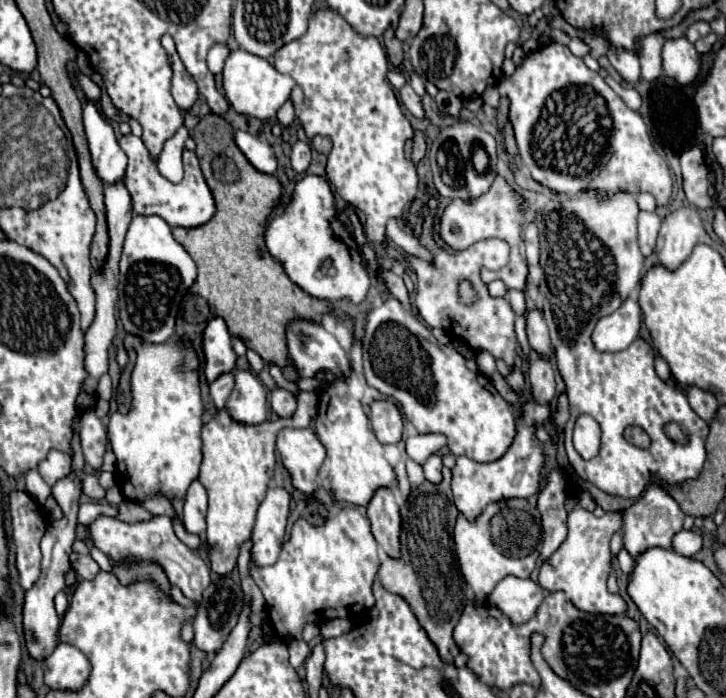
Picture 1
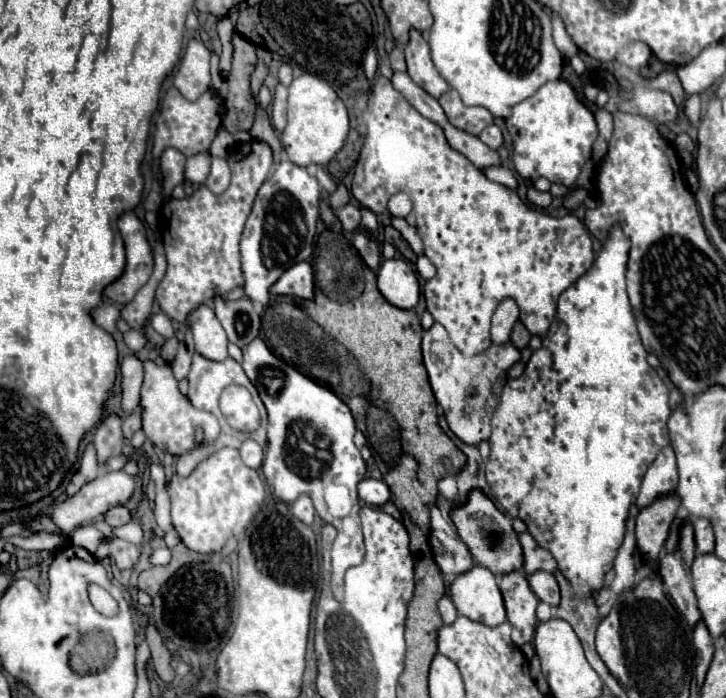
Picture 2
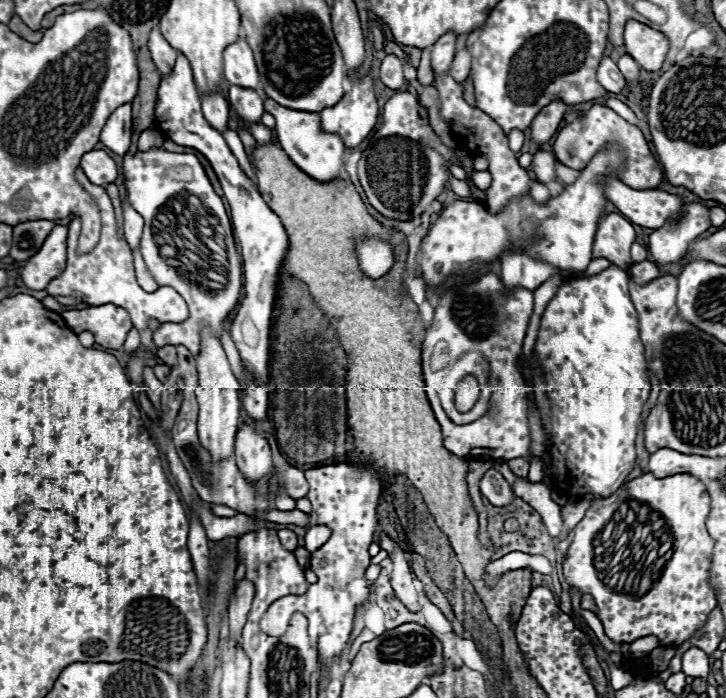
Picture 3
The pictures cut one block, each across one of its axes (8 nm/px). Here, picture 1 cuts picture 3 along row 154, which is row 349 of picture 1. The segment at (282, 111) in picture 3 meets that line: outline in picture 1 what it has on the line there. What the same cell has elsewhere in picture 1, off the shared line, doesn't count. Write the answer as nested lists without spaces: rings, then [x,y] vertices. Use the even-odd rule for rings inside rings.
[[[296,320],[288,326],[288,352],[290,352],[290,360],[294,364],[294,368],[298,370],[298,376],[302,378],[312,378],[316,376],[320,370],[324,372],[332,372],[336,378],[348,378],[350,376],[350,362],[346,352],[340,348],[340,344],[336,342],[336,338],[326,332],[322,328],[322,324],[316,322],[304,322],[304,320]]]

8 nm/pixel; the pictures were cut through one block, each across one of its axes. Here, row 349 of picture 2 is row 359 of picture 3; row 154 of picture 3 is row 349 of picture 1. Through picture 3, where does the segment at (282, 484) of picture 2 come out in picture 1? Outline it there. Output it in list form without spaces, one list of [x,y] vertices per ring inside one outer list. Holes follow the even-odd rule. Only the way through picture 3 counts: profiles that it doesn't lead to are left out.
[[[214,318],[206,326],[206,330],[204,330],[204,354],[206,354],[204,374],[206,374],[208,382],[214,382],[218,376],[236,370],[238,354],[232,348],[230,332],[228,332],[226,322],[222,318]]]

